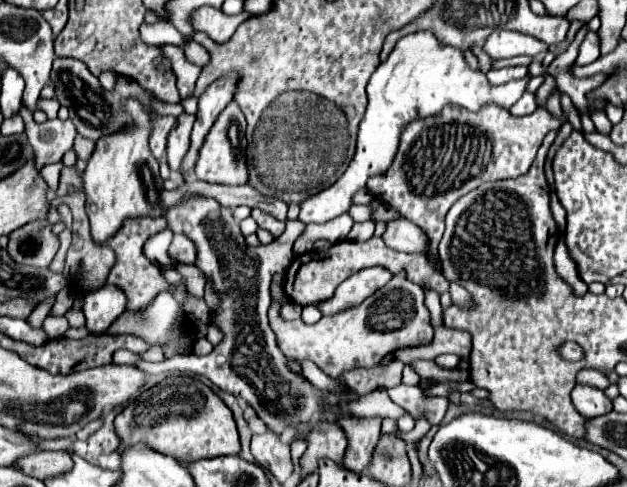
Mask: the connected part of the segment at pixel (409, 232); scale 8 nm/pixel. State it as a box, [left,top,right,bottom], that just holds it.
[382,218,428,252]

